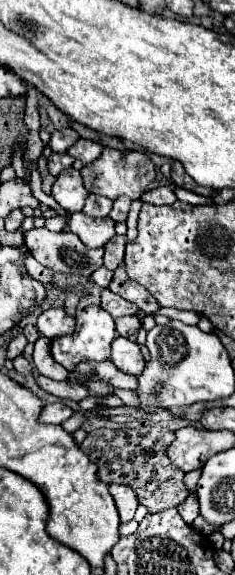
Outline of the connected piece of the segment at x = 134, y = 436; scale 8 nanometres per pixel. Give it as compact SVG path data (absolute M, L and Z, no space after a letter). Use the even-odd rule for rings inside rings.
M139 425L131 429L97 429L91 431L81 443L83 453L97 465L97 475L107 485L121 483L137 493L139 505L149 513L159 513L181 505L189 497L189 489L183 483L183 471L179 471L167 457L167 447L175 441L171 429L159 425Z

